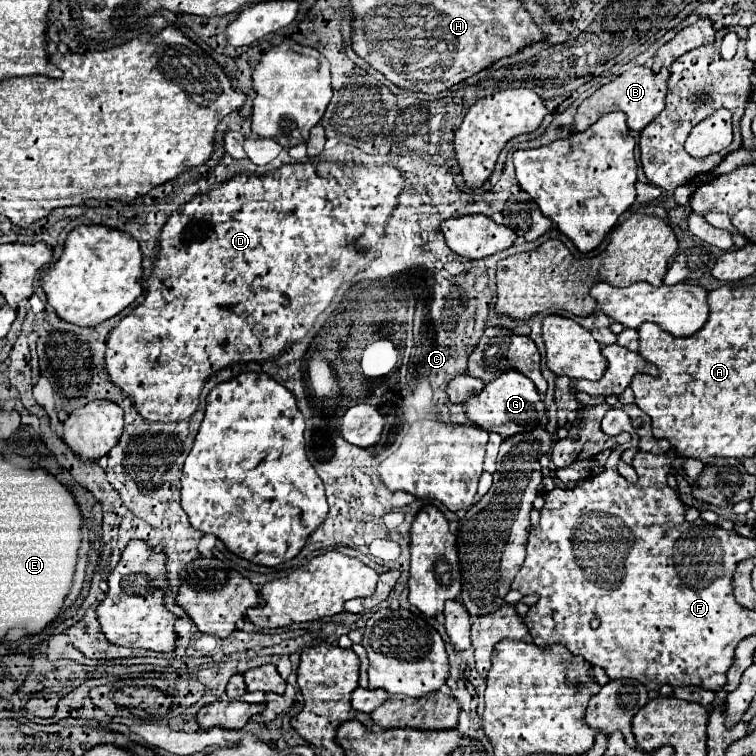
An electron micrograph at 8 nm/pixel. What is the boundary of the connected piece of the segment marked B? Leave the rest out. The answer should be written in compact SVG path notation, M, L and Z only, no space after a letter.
M631 67L625 73L621 73L611 83L597 89L591 97L587 97L575 115L575 131L585 131L589 125L593 125L597 119L601 119L605 113L611 111L623 111L627 115L627 127L631 131L643 131L649 121L653 121L655 115L661 113L665 107L665 91L667 91L667 79L669 71L661 69L659 73L653 73L647 67Z

